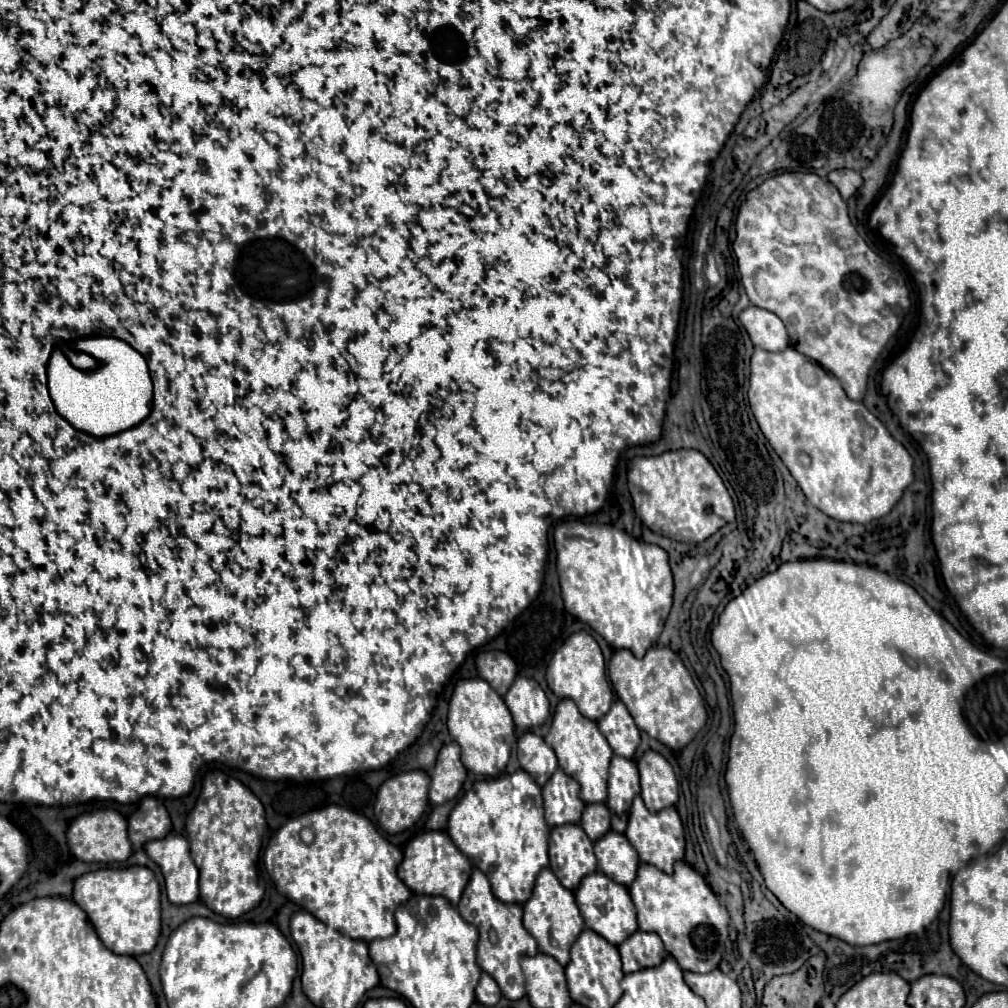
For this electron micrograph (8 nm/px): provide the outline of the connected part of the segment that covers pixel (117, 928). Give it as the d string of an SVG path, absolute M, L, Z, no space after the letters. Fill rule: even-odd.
M143 866L103 868L87 872L75 880L73 902L79 904L93 922L101 942L115 954L141 956L155 948L161 932L159 882L153 872Z

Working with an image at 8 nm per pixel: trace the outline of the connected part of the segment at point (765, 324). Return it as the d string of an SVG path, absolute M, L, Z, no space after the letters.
M749 306L739 314L739 320L745 326L755 346L767 352L781 352L789 346L787 328L779 320L779 316L775 316L773 312L757 308L757 306Z

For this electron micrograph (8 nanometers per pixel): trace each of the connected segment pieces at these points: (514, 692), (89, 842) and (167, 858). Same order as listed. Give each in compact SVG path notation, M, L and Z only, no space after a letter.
M517 676L505 694L505 704L519 730L541 726L549 718L549 700L533 678Z
M97 810L79 816L67 830L67 842L75 858L83 862L125 862L133 852L127 836L127 820L117 810Z
M167 834L163 840L151 840L145 844L147 856L161 868L163 878L165 878L165 890L167 898L171 904L181 906L181 904L191 904L199 900L199 870L195 868L191 854L189 854L189 844L183 836L179 834Z

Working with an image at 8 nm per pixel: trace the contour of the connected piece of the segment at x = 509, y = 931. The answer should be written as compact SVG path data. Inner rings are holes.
M473 870L471 880L467 888L463 890L461 902L457 906L459 914L463 920L469 924L475 924L479 932L479 942L477 942L477 964L483 972L487 972L501 988L503 996L509 1000L519 1000L525 994L525 980L521 972L521 958L523 956L535 956L537 942L533 936L523 928L523 908L519 904L505 904L497 900L491 892L489 880L485 878L483 872Z

